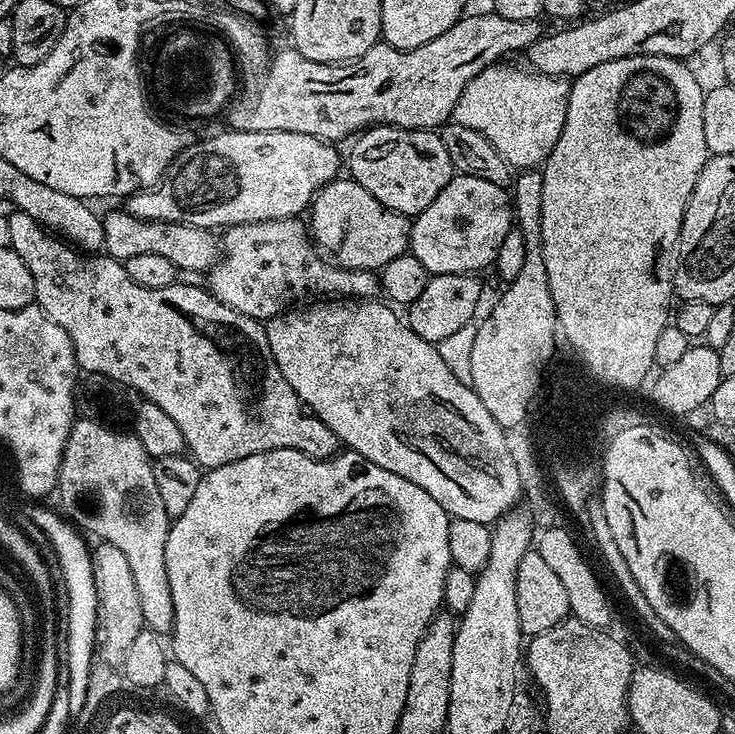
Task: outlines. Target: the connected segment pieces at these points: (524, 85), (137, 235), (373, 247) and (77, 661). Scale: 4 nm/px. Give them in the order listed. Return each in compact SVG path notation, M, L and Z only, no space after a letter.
M497 62L482 70L471 80L466 87L462 98L452 112L452 120L462 126L470 126L470 130L478 130L513 170L536 170L547 160L550 150L558 142L562 134L562 126L566 122L566 106L568 105L567 79L558 76L544 76L527 67L515 68L512 62Z
M126 210L120 212L104 212L103 216L105 240L103 247L107 255L113 256L121 262L135 258L137 254L162 254L162 258L174 262L174 266L181 273L207 273L221 259L222 244L215 231L178 222L158 222L157 220L143 220Z
M351 178L331 180L317 192L307 213L306 224L313 241L335 263L342 268L363 272L384 268L386 262L394 262L394 258L405 255L412 238L409 217L382 206L382 202L378 202L378 198L370 194L370 190Z
M40 502L27 503L26 513L36 526L42 529L48 540L52 542L59 566L64 576L68 596L68 636L69 651L68 675L70 677L70 712L77 716L82 710L88 690L89 666L94 653L95 632L97 630L97 592L93 574L92 552L84 542L85 537L69 522L60 518L52 509L42 506Z

